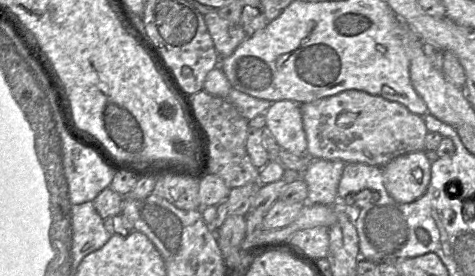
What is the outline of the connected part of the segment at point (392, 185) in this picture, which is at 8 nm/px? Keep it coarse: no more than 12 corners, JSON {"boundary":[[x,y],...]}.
{"boundary":[[425,151],[399,156],[383,169],[398,203],[424,195],[431,179]]}

